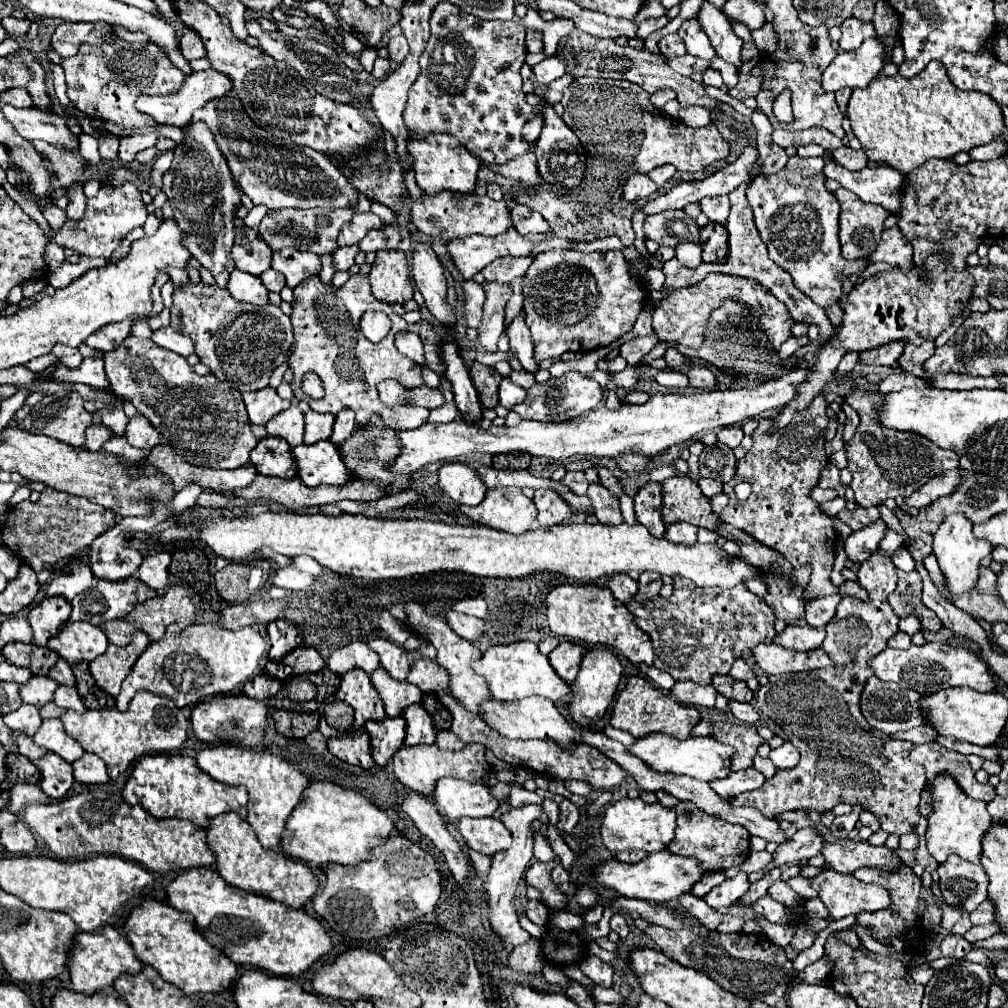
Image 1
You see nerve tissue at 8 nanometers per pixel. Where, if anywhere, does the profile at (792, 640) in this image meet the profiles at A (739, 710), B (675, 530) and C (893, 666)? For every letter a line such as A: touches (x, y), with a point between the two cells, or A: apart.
A: apart
B: apart
C: apart

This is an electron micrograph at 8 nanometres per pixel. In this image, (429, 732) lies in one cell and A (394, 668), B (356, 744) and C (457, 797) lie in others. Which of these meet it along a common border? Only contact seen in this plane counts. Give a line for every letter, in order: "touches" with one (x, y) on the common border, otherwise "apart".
A: apart
B: apart
C: apart

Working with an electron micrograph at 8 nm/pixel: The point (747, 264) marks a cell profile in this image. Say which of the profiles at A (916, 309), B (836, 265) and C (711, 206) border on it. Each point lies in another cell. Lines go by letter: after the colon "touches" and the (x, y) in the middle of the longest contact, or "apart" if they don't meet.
A: touches (834, 336)
B: touches (771, 258)
C: touches (730, 209)

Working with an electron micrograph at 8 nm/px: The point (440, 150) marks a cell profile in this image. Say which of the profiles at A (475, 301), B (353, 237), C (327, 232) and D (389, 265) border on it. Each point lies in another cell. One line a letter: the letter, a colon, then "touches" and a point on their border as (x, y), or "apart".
A: apart
B: apart
C: apart
D: apart

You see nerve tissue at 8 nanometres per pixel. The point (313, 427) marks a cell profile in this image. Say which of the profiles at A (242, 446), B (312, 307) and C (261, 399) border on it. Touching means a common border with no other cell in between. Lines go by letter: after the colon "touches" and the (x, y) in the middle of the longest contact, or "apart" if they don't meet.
A: apart
B: touches (321, 412)
C: apart

